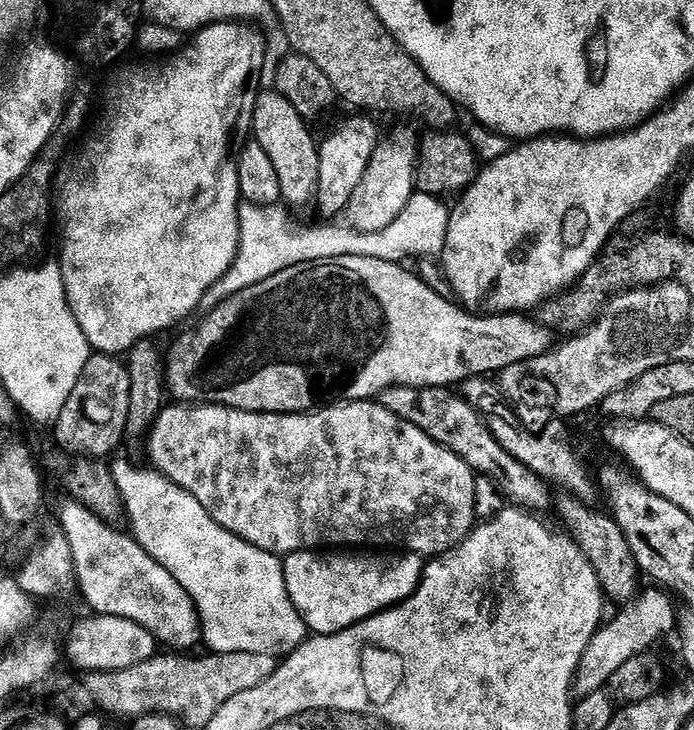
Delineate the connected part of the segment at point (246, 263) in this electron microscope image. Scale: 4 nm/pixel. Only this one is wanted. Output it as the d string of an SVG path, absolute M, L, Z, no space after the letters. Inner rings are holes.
M243 205L240 210L240 252L227 275L205 294L201 304L205 311L212 311L233 294L265 282L276 273L294 265L336 256L370 256L382 261L405 263L412 256L396 250L396 244L385 236L384 231L364 233L352 224L292 228L285 212L287 209L283 205L249 205Z

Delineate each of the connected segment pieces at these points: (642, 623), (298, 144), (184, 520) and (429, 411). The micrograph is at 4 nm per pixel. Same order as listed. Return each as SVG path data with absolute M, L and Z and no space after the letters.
M645 589L621 608L620 614L610 624L601 625L583 654L573 680L573 691L577 697L603 691L630 658L649 651L660 636L675 629L678 620L671 600L660 590Z
M279 90L261 91L256 98L256 115L254 117L254 136L263 146L274 166L278 170L280 192L285 205L311 205L319 190L319 154L320 145L312 137L309 121L295 109L287 96Z
M113 459L110 465L123 496L123 507L128 507L129 514L140 520L140 529L135 530L134 536L193 596L201 621L208 628L210 626L220 630L220 636L207 637L206 644L208 642L209 649L213 653L241 651L249 654L276 654L279 653L279 648L299 648L309 635L310 629L294 606L284 577L281 557L236 536L229 528L224 528L205 510L204 503L198 497L187 489L180 488L167 476L155 470L143 472L130 461L118 459Z
M398 385L388 388L378 397L378 403L386 406L388 410L409 420L423 432L430 433L439 444L452 448L456 454L463 457L472 471L477 474L496 474L500 471L499 479L502 481L503 491L513 505L523 506L528 510L540 510L548 500L548 488L539 480L533 469L527 464L515 460L495 440L489 428L489 421L483 416L473 401L465 399L459 391L447 388L416 388L410 385Z

